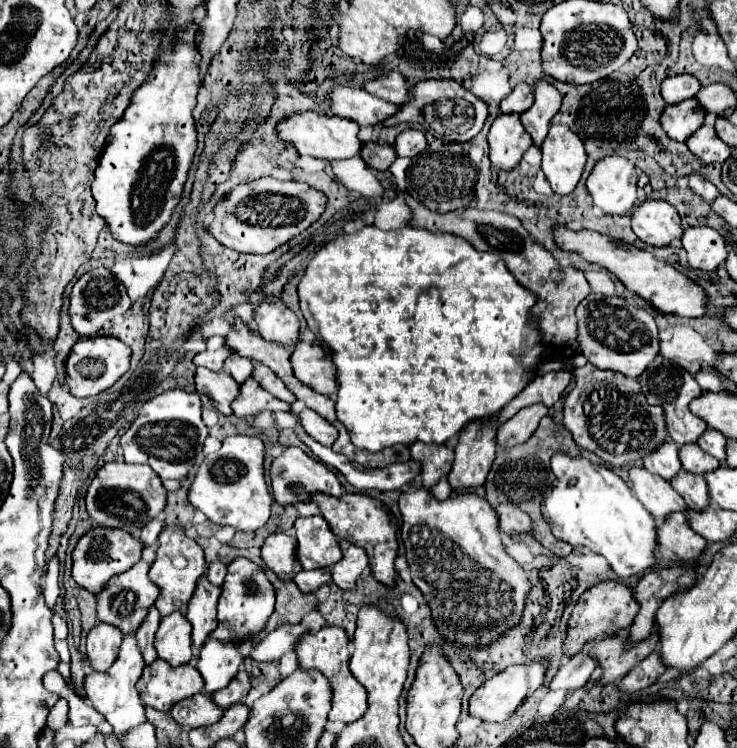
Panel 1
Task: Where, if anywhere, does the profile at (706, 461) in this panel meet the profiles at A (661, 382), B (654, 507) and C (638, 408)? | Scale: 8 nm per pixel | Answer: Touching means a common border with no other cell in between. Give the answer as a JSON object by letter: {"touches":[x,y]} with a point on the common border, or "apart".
{"A":{"touches":[689,443]},"B":"apart","C":"apart"}

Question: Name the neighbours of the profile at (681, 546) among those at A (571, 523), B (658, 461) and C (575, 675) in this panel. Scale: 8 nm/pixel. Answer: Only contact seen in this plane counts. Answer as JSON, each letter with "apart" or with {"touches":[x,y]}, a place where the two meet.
{"A":{"touches":[657,541]},"B":"apart","C":"apart"}

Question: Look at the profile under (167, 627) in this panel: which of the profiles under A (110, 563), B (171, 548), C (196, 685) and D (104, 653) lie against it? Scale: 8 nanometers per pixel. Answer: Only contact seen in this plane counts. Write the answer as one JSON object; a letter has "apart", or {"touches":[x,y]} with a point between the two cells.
{"A":"apart","B":{"touches":[169,613]},"C":{"touches":[170,664]},"D":"apart"}

